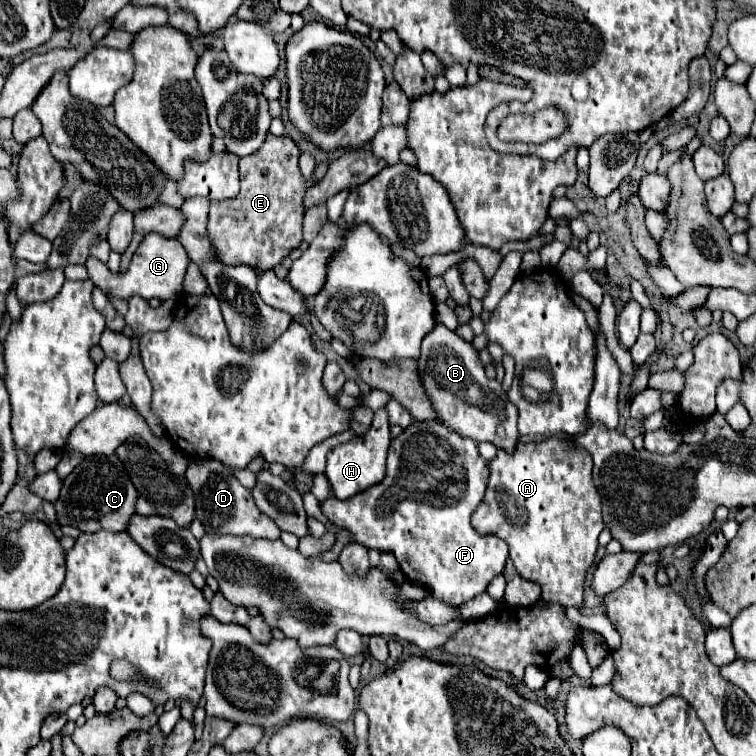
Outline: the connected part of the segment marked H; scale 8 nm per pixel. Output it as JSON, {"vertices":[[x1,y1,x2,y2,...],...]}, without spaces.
{"vertices":[[379,408,375,412,373,426,365,436,359,436,357,440,351,440,347,444,341,444,341,446,335,446,329,450,325,476,329,480,333,496,339,500,347,500,347,498,363,492,367,486,373,486,375,482,379,482,385,474,385,460,387,460,389,444,391,444,389,414,385,408]]}

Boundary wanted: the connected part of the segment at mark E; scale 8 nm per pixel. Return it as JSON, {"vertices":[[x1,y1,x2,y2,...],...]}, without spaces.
{"vertices":[[267,134,263,146,251,154,239,160,239,174,241,174,241,192,227,200,227,202,211,202,209,210,209,238,213,246,217,248,217,256,225,264,247,264,255,270,271,270,275,268,285,256,289,256,295,248,299,248,303,240,301,224,303,224,303,196,309,186,319,182,329,164,317,162,313,176,307,180,299,172,299,148,291,138,279,138,273,134]]}

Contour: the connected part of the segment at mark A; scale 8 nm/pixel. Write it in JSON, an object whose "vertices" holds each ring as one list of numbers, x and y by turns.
{"vertices":[[547,438,547,440,539,440,539,442,519,442,515,454,507,454,505,450,497,450,497,456,489,462,491,476,489,476,489,484,487,484,483,504,479,504,477,510,471,516,471,526,477,534,495,534,495,536,503,538,509,544,509,554,511,554,511,560,515,564,519,576,525,578,525,580,537,582,541,586,541,592,543,592,541,598,545,598,549,602,559,602,563,606,573,606,573,608,581,608,581,604,583,604,587,570,595,562,595,552,597,552,597,546,599,546,599,534,605,528,605,522,601,518,601,496,599,496,597,486,593,482,591,468,593,468,593,460,591,460,589,452,579,448,579,446,573,446,567,438]]}

